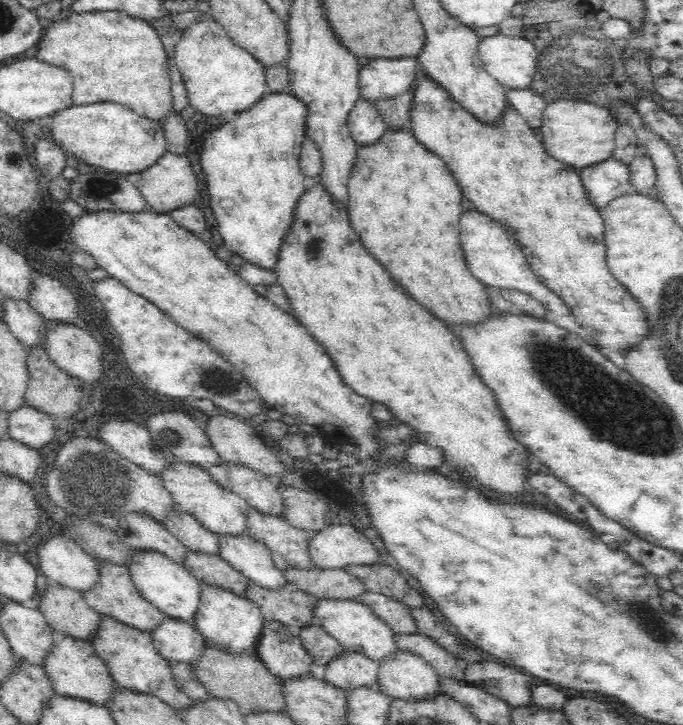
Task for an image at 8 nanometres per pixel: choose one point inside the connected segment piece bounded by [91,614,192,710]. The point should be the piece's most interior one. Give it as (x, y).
(128, 652)

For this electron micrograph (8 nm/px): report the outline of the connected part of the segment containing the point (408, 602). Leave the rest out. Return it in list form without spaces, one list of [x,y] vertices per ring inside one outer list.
[[[374,563],[371,565],[351,564],[345,566],[347,572],[364,583],[365,590],[385,594],[408,608],[424,605],[422,596],[412,590],[404,578],[398,576],[390,566]]]

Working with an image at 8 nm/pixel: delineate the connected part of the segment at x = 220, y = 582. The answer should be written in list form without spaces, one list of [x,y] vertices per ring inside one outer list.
[[[186,549],[182,565],[199,582],[208,582],[230,590],[237,595],[245,594],[249,579],[230,563],[220,558],[218,553]]]

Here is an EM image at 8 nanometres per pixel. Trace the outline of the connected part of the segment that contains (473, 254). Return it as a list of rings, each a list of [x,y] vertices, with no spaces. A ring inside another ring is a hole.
[[[470,210],[470,212],[462,214],[460,228],[462,228],[460,244],[464,250],[466,264],[474,278],[477,278],[486,287],[504,290],[506,294],[512,290],[526,293],[538,300],[552,317],[560,318],[570,314],[560,298],[538,280],[537,275],[533,273],[528,264],[523,250],[501,224],[494,222],[493,218],[478,210]]]

